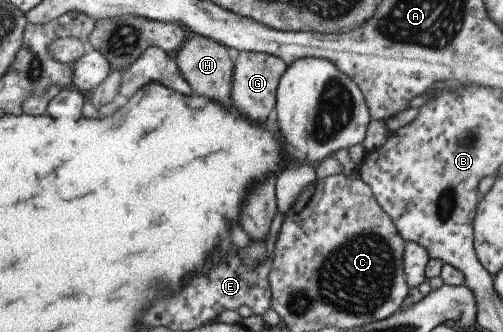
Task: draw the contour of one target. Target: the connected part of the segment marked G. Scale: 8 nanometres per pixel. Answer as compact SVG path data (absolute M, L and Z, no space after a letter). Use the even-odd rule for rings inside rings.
M240 50L235 52L234 115L248 117L254 123L266 123L279 105L279 87L290 64L281 57L266 53Z

